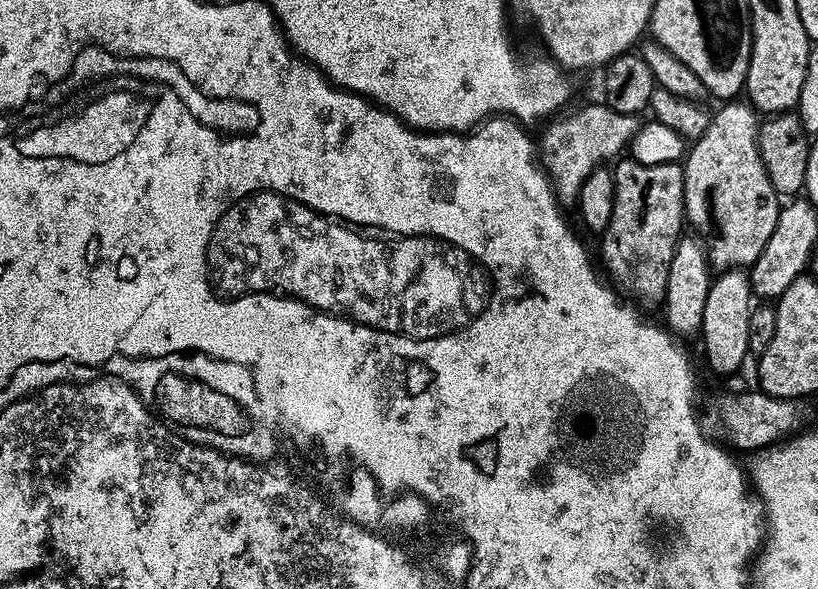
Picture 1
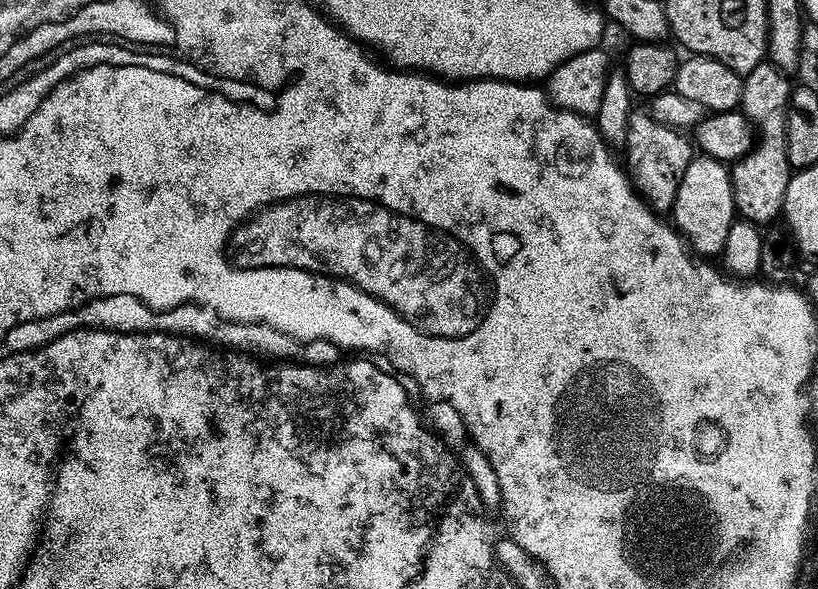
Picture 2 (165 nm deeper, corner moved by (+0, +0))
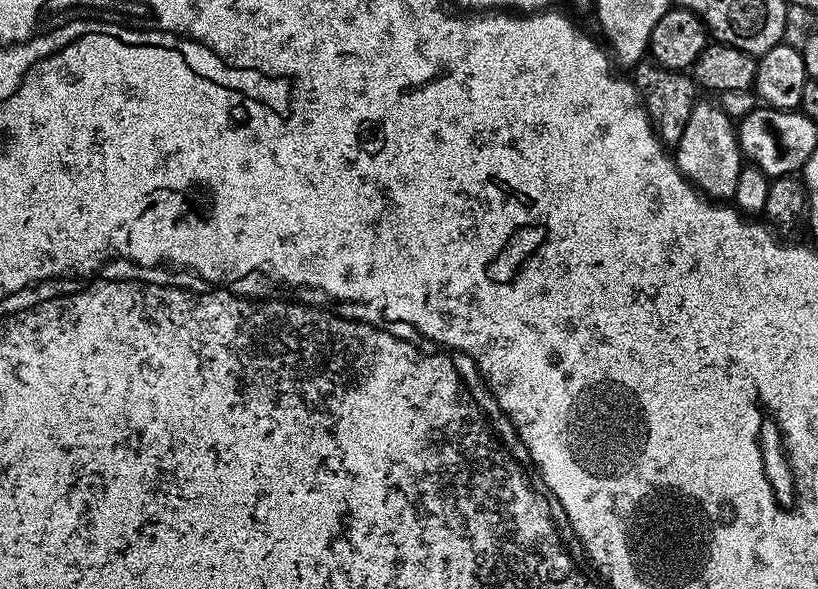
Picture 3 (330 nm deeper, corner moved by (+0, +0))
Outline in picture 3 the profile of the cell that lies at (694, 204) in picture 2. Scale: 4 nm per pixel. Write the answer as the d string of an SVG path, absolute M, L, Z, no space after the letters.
M708 98L697 99L694 110L690 110L686 130L674 145L674 159L681 174L699 192L717 202L728 202L733 199L742 167L736 124L715 102L704 99Z

